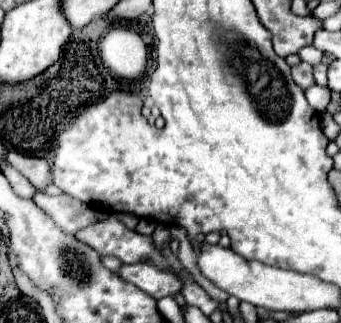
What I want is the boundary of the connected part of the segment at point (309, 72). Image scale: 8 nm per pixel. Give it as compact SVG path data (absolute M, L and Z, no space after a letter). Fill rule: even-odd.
M301 62L301 64L293 66L293 80L295 80L295 84L297 84L299 88L303 88L303 90L311 88L311 86L315 84L315 78L313 78L313 68L311 68L311 64L307 64L307 62Z

